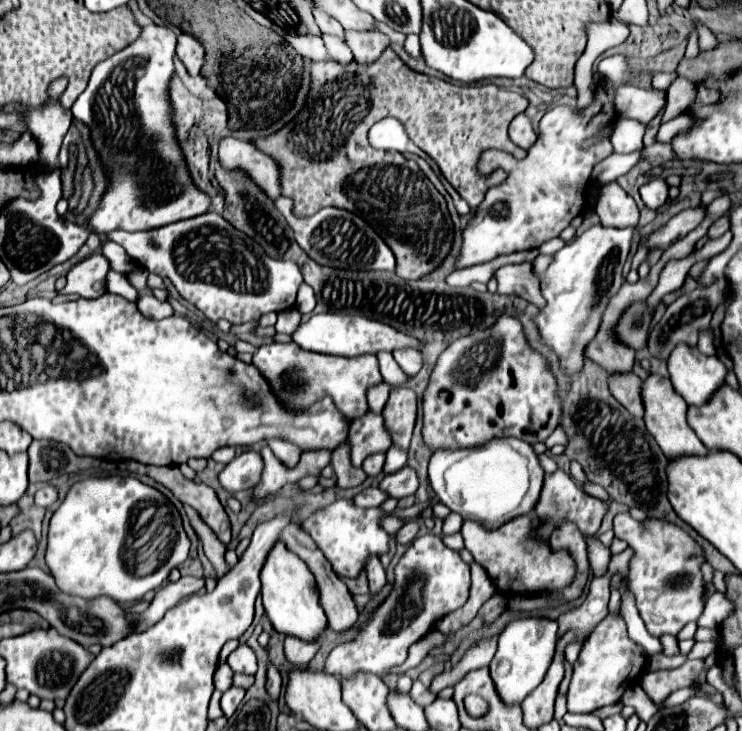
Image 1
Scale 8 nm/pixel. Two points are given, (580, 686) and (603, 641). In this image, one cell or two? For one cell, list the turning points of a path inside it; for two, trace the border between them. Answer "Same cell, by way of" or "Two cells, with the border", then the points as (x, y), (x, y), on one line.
Same cell, by way of (589, 665)

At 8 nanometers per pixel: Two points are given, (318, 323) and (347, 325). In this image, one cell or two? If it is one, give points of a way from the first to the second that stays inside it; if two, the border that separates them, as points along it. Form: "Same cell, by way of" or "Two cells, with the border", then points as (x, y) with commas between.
Same cell, by way of (332, 324)

